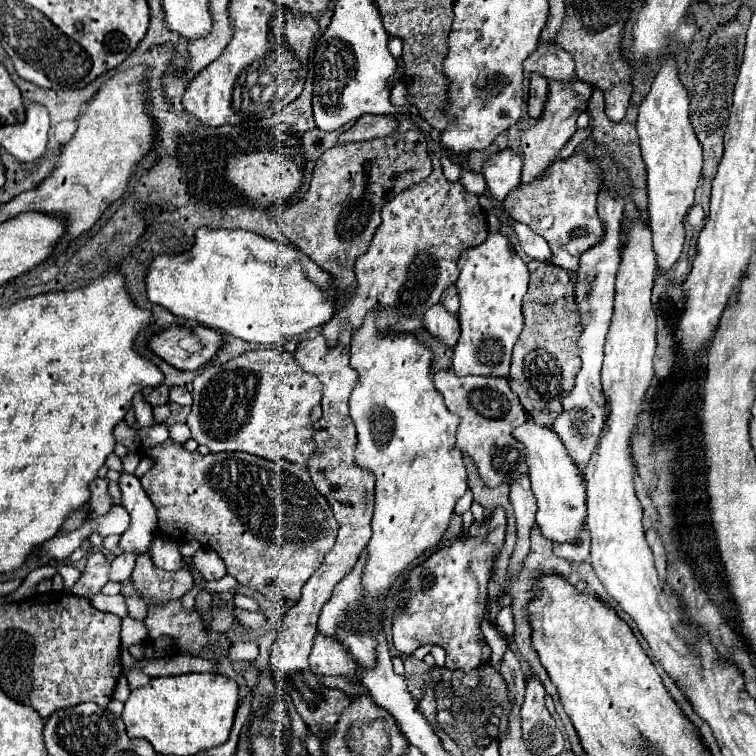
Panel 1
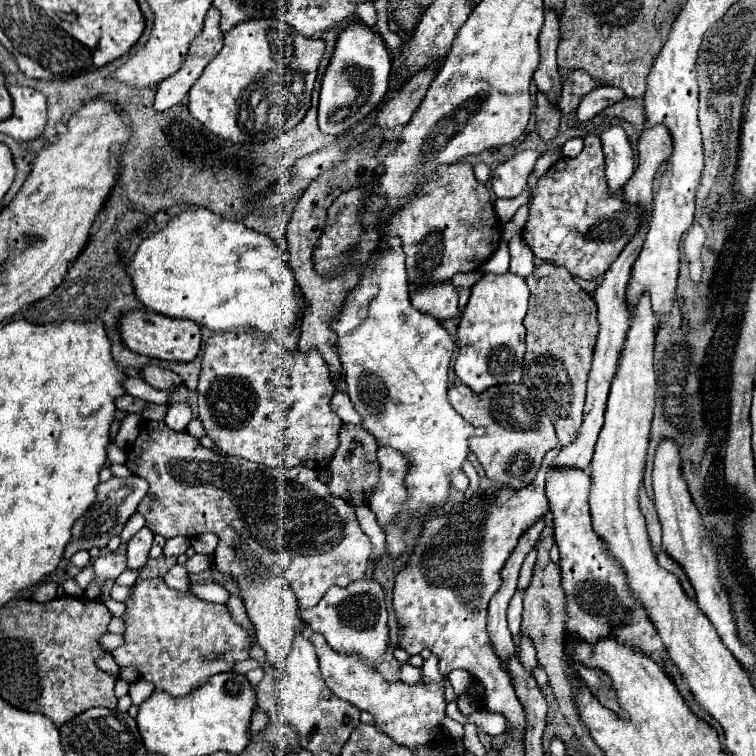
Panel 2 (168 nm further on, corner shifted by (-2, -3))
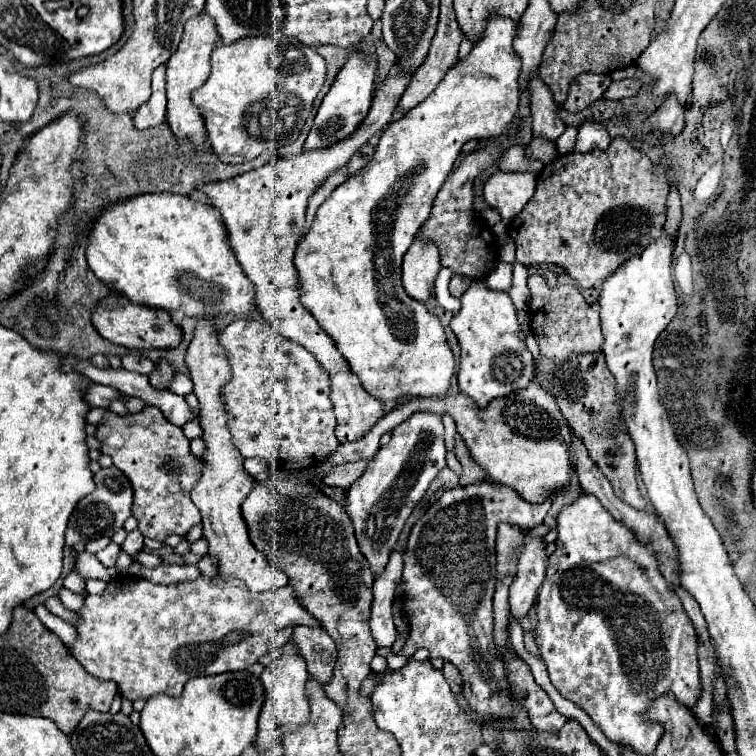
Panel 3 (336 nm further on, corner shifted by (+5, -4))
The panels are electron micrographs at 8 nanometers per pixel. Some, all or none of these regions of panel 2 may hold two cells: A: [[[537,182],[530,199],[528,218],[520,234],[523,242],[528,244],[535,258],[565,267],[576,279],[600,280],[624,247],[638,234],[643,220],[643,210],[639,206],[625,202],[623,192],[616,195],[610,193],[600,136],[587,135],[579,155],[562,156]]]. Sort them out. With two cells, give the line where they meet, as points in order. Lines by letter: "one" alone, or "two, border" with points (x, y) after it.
A: one

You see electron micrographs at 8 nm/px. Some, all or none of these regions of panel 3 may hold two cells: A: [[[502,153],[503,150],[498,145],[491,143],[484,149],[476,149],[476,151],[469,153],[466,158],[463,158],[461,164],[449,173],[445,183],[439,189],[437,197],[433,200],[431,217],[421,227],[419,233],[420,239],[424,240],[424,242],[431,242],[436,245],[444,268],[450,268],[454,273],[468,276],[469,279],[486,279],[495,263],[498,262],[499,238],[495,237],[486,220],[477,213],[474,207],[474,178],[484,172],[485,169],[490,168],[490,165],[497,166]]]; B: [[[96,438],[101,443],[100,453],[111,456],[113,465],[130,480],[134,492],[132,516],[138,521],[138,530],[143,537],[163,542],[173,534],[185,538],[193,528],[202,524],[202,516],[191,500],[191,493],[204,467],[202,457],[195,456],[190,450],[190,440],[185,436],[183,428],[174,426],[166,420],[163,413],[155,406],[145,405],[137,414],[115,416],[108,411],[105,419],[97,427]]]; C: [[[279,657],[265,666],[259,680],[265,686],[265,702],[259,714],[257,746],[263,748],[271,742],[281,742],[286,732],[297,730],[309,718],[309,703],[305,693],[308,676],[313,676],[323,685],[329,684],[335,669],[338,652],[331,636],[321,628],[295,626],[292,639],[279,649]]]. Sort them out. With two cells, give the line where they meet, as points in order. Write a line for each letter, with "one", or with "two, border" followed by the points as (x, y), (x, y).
A: one
B: one
C: two, border (292, 639), (297, 652), (305, 662), (306, 670), (310, 674)

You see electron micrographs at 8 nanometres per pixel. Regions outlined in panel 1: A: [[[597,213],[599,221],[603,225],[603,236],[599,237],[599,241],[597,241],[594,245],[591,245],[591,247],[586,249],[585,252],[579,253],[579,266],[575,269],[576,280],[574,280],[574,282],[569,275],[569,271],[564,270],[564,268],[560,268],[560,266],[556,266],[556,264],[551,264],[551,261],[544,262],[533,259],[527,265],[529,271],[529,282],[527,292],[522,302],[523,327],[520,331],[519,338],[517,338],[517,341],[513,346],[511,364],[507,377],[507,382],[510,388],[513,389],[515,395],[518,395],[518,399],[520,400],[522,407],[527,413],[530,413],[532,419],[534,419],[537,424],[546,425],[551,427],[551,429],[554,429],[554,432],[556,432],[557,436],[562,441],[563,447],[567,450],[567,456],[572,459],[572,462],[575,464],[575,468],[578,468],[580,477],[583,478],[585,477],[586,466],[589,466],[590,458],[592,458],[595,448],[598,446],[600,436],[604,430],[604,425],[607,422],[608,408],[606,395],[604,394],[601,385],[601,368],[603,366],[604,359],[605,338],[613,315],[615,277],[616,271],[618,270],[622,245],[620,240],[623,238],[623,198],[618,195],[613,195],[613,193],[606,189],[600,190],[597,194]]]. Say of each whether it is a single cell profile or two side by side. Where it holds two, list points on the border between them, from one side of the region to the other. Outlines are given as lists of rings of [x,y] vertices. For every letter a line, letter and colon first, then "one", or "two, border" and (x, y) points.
A: two, border (573, 282), (580, 366), (573, 377), (573, 385), (560, 400), (561, 409), (551, 427)

